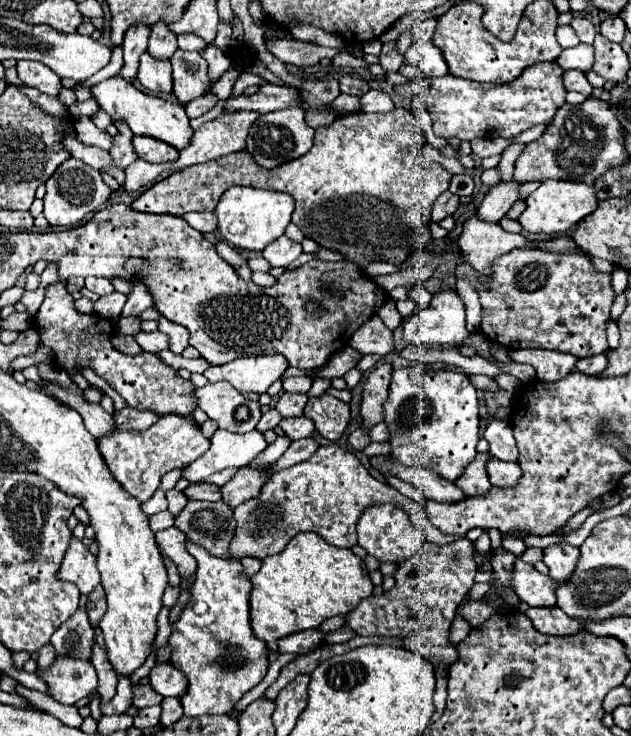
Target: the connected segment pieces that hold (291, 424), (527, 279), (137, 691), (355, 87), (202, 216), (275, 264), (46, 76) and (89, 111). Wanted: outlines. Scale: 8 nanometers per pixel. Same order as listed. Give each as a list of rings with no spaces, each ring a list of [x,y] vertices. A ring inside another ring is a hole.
[[[296,416],[296,418],[282,418],[280,424],[282,432],[290,438],[290,440],[300,440],[300,438],[308,438],[314,432],[314,422],[308,420],[306,416]]]
[[[528,242],[512,252],[500,256],[494,266],[494,278],[488,288],[478,286],[476,272],[468,268],[468,264],[460,264],[456,268],[456,276],[468,278],[482,302],[482,334],[488,336],[492,344],[500,344],[506,350],[514,348],[548,348],[572,354],[576,358],[586,358],[594,354],[602,354],[608,350],[606,340],[606,324],[610,322],[610,308],[614,300],[612,276],[610,272],[598,272],[590,258],[580,254],[560,254],[546,252],[538,248],[538,242]]]
[[[138,684],[138,686],[134,686],[134,706],[136,708],[156,706],[160,702],[162,702],[160,694],[156,694],[150,684]]]
[[[342,76],[340,78],[340,90],[346,94],[354,94],[354,96],[362,96],[368,90],[368,82],[362,78],[354,78],[354,76]]]
[[[192,212],[186,214],[184,220],[198,232],[206,234],[206,232],[216,232],[216,216],[214,212]]]
[[[280,236],[276,242],[272,242],[272,246],[266,246],[262,254],[272,268],[284,268],[302,254],[302,246],[286,236]]]
[[[20,60],[16,68],[18,68],[18,76],[24,84],[28,84],[32,88],[38,88],[40,92],[44,92],[48,96],[58,96],[58,92],[62,90],[60,78],[56,74],[52,74],[52,70],[48,70],[40,62]]]
[[[90,98],[90,100],[86,100],[86,102],[74,102],[68,110],[70,110],[70,114],[74,116],[74,118],[78,118],[78,116],[92,116],[94,112],[98,112],[98,102],[94,100],[94,98]]]

